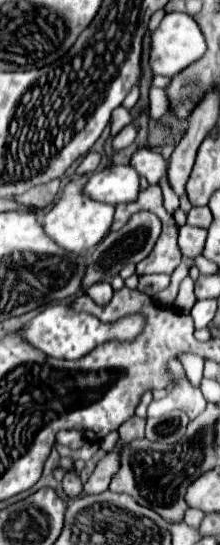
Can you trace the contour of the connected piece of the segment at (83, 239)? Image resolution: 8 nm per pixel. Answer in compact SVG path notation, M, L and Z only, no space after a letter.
M85 175L69 181L63 187L53 209L43 217L43 227L45 227L47 235L51 239L55 239L57 245L61 245L63 249L73 251L73 253L81 253L81 251L95 247L109 233L111 223L113 223L113 215L115 215L115 205L107 205L107 203L101 203L101 201L87 197L87 193L83 193L85 185L87 185Z

